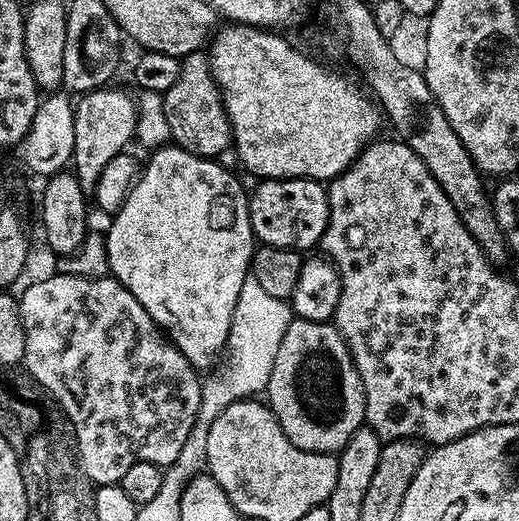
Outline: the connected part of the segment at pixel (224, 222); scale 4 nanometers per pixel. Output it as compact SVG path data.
M190 151L184 152L185 159L165 159L161 163L161 171L142 170L136 183L129 189L129 195L123 201L122 207L112 216L109 231L105 235L107 257L109 258L109 275L119 280L124 287L147 309L147 313L157 322L158 327L179 348L183 357L198 369L209 369L222 358L225 346L231 333L231 317L235 313L235 301L239 297L239 289L243 289L243 281L251 274L251 264L255 250L255 236L251 229L249 216L249 195L246 188L241 186L236 174L223 169L220 161L213 157L196 155Z

